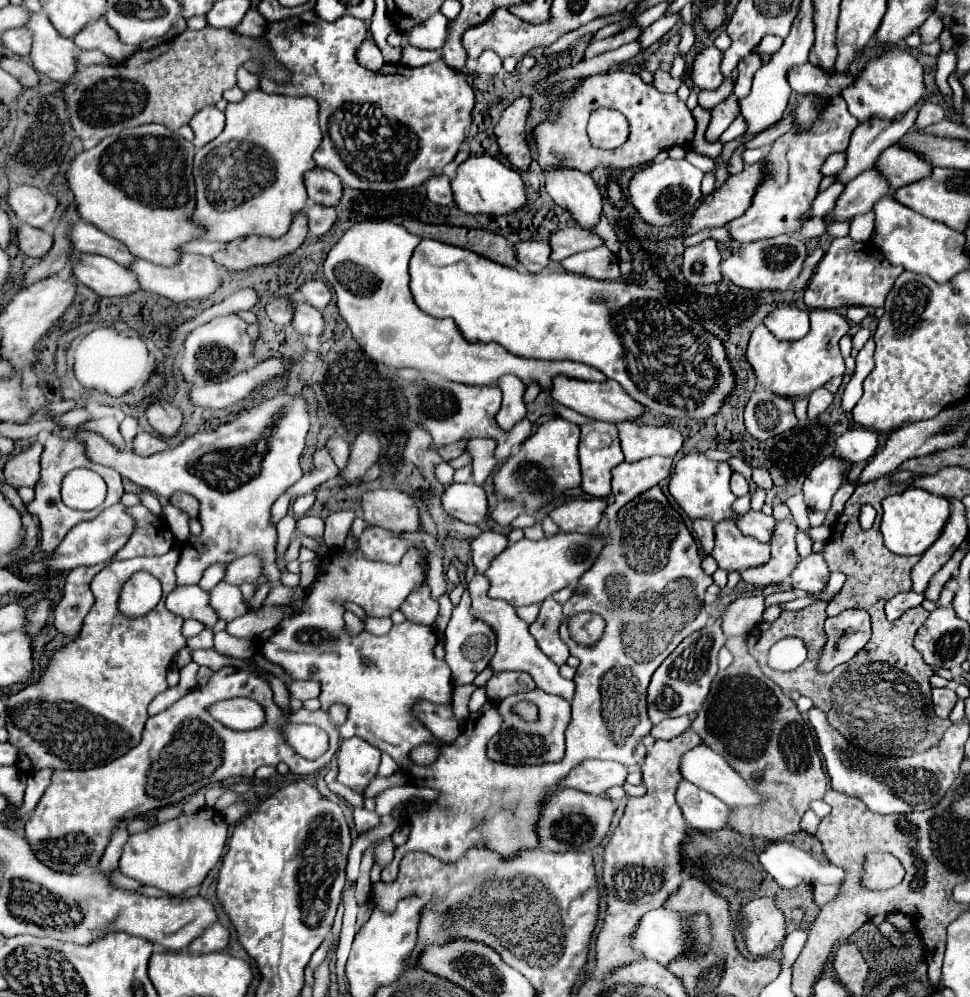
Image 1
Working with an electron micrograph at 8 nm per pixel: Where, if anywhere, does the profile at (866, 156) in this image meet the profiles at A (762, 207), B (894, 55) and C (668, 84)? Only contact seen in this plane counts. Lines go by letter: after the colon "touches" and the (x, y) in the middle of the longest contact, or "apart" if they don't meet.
A: touches (851, 136)
B: touches (890, 119)
C: apart

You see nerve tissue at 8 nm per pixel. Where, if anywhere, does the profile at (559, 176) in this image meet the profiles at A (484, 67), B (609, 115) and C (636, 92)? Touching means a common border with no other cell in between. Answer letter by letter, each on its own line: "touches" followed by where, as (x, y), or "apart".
A: apart
B: apart
C: touches (567, 166)

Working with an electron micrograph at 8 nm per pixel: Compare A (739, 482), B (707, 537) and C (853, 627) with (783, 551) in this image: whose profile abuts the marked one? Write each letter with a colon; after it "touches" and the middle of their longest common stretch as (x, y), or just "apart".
A: apart
B: apart
C: apart

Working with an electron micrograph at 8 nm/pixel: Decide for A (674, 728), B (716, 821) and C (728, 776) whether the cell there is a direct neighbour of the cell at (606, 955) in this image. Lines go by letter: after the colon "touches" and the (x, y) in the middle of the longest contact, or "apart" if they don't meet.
A: touches (673, 737)
B: touches (680, 807)
C: touches (681, 758)

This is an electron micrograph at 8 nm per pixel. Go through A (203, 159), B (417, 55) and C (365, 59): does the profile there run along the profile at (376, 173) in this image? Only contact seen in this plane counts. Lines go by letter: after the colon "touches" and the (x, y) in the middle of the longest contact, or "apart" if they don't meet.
A: touches (318, 114)
B: touches (420, 65)
C: touches (364, 65)

